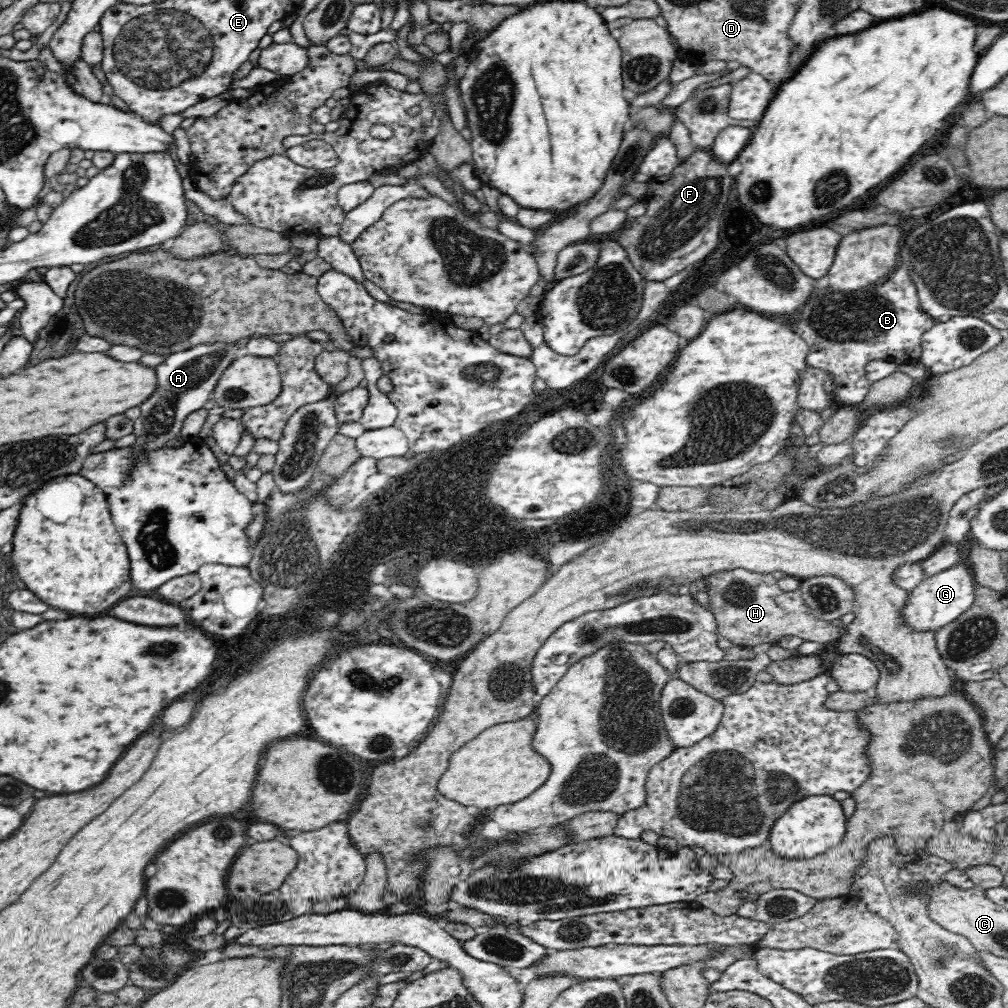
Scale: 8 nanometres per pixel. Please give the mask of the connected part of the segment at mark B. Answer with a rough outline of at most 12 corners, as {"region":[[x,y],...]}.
{"region":[[906,270],[817,291],[794,315],[807,366],[838,405],[866,398],[872,360],[920,362],[936,323]]}

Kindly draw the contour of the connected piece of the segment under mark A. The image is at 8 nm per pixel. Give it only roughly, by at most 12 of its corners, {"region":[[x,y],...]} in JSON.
{"region":[[247,338],[199,344],[155,368],[134,421],[133,448],[180,436]]}

